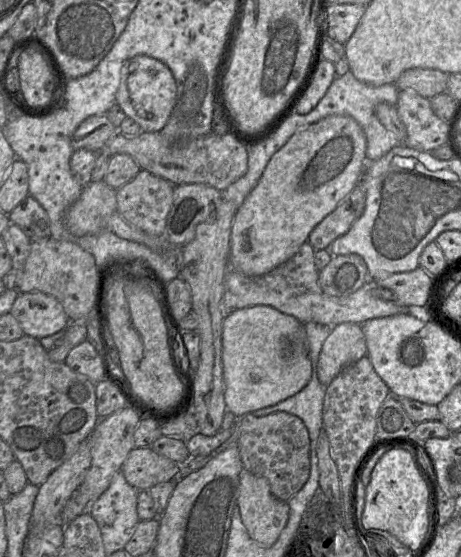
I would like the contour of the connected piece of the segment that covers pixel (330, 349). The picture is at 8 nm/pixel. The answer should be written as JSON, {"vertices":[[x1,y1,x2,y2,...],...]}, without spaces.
{"vertices":[[340,323,331,328,318,361,318,377,324,386,330,383,347,366,367,356,366,338,361,324]]}

